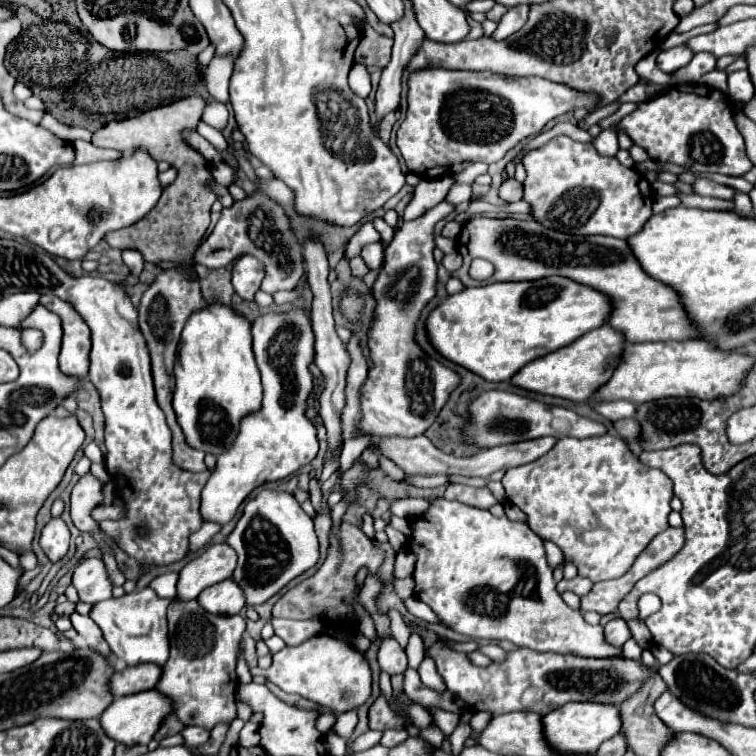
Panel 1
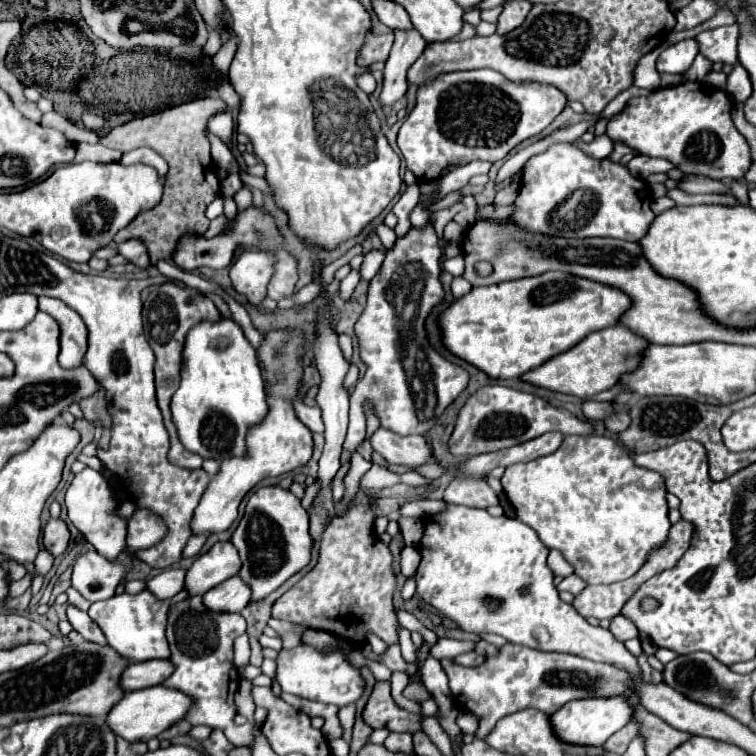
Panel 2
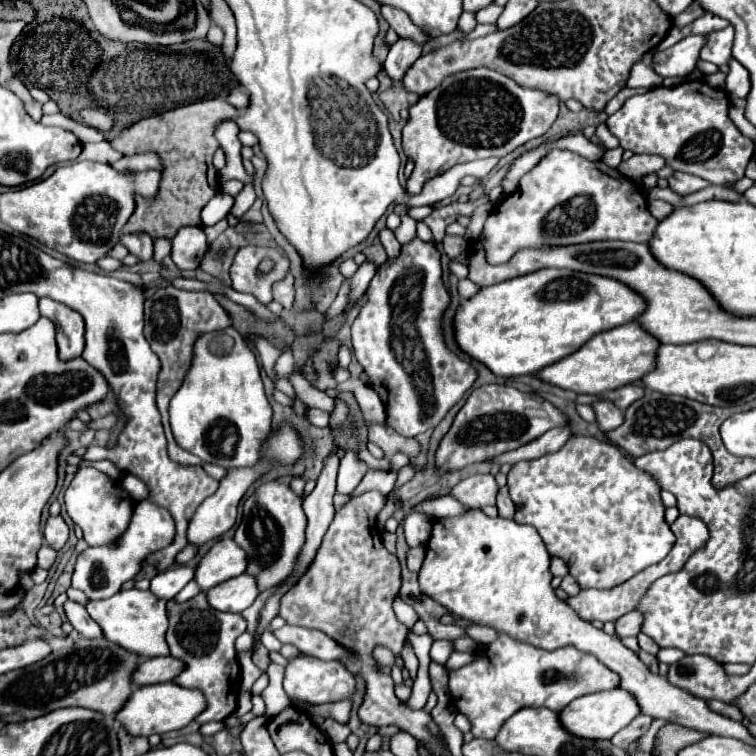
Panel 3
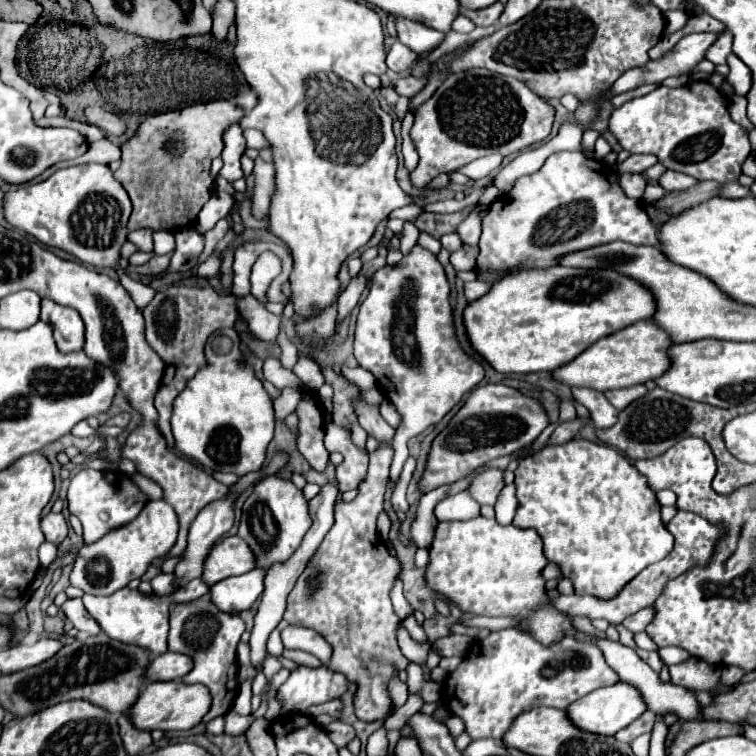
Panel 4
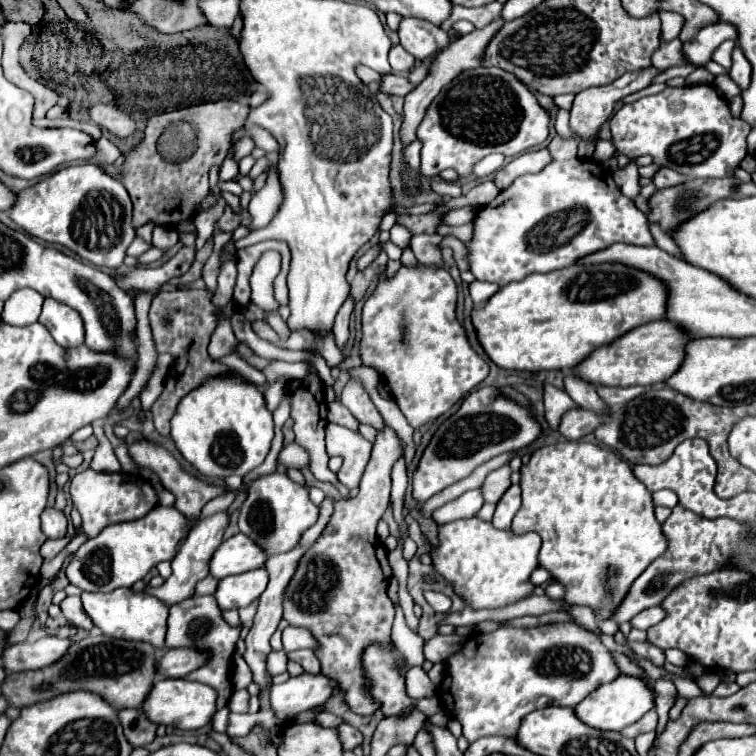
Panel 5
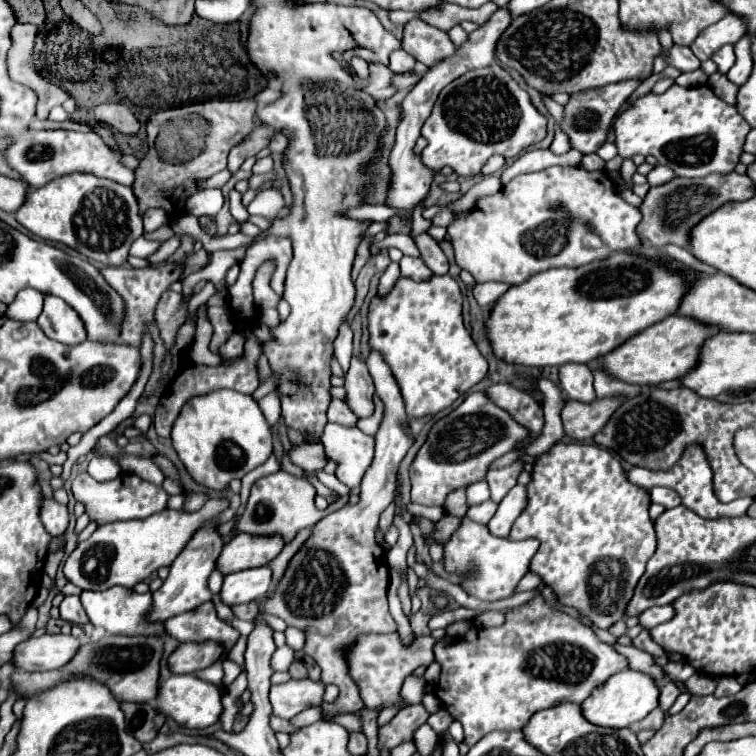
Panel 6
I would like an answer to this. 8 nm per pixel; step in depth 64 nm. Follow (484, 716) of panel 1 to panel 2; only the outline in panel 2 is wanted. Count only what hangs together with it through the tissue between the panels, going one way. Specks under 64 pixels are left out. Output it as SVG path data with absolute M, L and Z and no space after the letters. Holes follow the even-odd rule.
M462 710L462 712L458 714L458 718L456 718L456 724L460 726L460 730L462 730L464 734L474 736L474 734L476 734L476 726L478 726L478 718L472 716L472 714L468 714L466 710Z

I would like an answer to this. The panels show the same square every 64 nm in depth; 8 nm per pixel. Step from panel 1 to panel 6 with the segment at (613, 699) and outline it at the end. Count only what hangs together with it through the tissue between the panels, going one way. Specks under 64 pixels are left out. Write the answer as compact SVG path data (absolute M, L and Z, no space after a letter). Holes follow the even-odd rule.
M542 594L514 612L508 612L506 622L498 628L482 628L474 634L470 628L466 636L450 646L444 646L442 642L436 644L436 662L442 666L442 674L434 694L450 712L450 716L460 720L464 726L464 742L468 746L476 744L494 730L522 730L528 718L538 710L552 708L562 702L582 704L596 686L604 684L612 674L628 668L628 662L622 654L600 642L590 628L572 616L550 608Z

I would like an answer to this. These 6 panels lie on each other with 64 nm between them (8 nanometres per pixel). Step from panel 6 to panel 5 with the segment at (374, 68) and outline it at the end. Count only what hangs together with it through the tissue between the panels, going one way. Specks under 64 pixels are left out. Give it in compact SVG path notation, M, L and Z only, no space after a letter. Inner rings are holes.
M384 74L380 86L382 86L384 94L396 94L396 96L406 96L406 94L410 94L410 90L416 88L408 78L394 76L394 74Z

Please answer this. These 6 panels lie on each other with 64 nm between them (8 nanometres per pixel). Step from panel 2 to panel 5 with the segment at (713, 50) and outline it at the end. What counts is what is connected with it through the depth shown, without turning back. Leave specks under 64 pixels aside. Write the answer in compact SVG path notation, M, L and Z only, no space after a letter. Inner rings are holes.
M734 40L722 42L722 44L716 48L716 52L712 54L712 60L714 60L714 62L718 62L718 64L722 64L724 68L730 68L730 54L732 54L734 46L736 46L736 42L734 42Z

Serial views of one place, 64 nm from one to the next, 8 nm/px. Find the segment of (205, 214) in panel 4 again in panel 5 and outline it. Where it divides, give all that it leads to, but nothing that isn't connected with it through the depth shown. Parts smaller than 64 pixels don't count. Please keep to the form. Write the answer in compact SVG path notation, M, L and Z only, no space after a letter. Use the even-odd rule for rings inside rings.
M220 196L210 208L206 208L194 216L194 226L198 232L198 248L202 248L204 242L212 236L214 224L224 214L224 208L226 208L226 200L224 200L224 196Z

